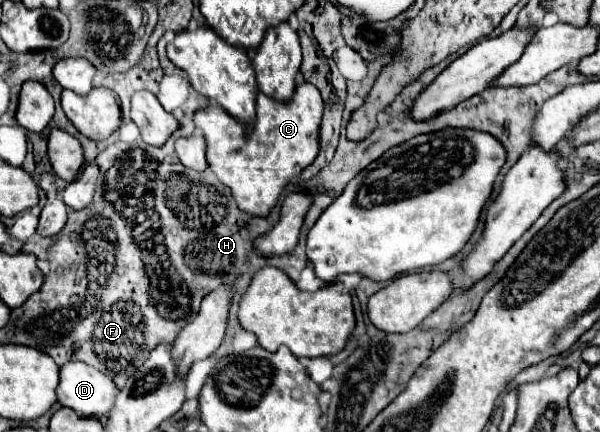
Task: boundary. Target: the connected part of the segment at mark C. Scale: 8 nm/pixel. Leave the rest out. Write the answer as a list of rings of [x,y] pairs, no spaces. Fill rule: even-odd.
[[[299,83],[295,89],[295,95],[289,103],[277,103],[263,93],[257,95],[257,121],[253,127],[241,125],[231,115],[221,111],[221,107],[211,105],[203,111],[195,113],[195,125],[201,129],[207,141],[207,163],[209,169],[217,175],[221,183],[225,183],[231,189],[231,195],[237,203],[237,207],[253,217],[267,217],[271,209],[277,205],[279,195],[287,187],[287,183],[297,177],[305,167],[309,167],[317,153],[319,153],[319,125],[323,117],[323,99],[311,83]]]

